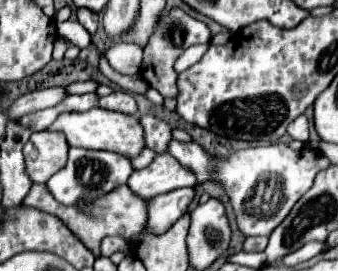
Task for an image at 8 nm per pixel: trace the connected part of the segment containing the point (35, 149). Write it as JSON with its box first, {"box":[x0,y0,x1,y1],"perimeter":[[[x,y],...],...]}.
{"box":[23,132,69,184],"perimeter":[[[33,132],[23,148],[29,178],[35,184],[45,184],[55,172],[65,168],[69,144],[63,134],[57,132]]]}

